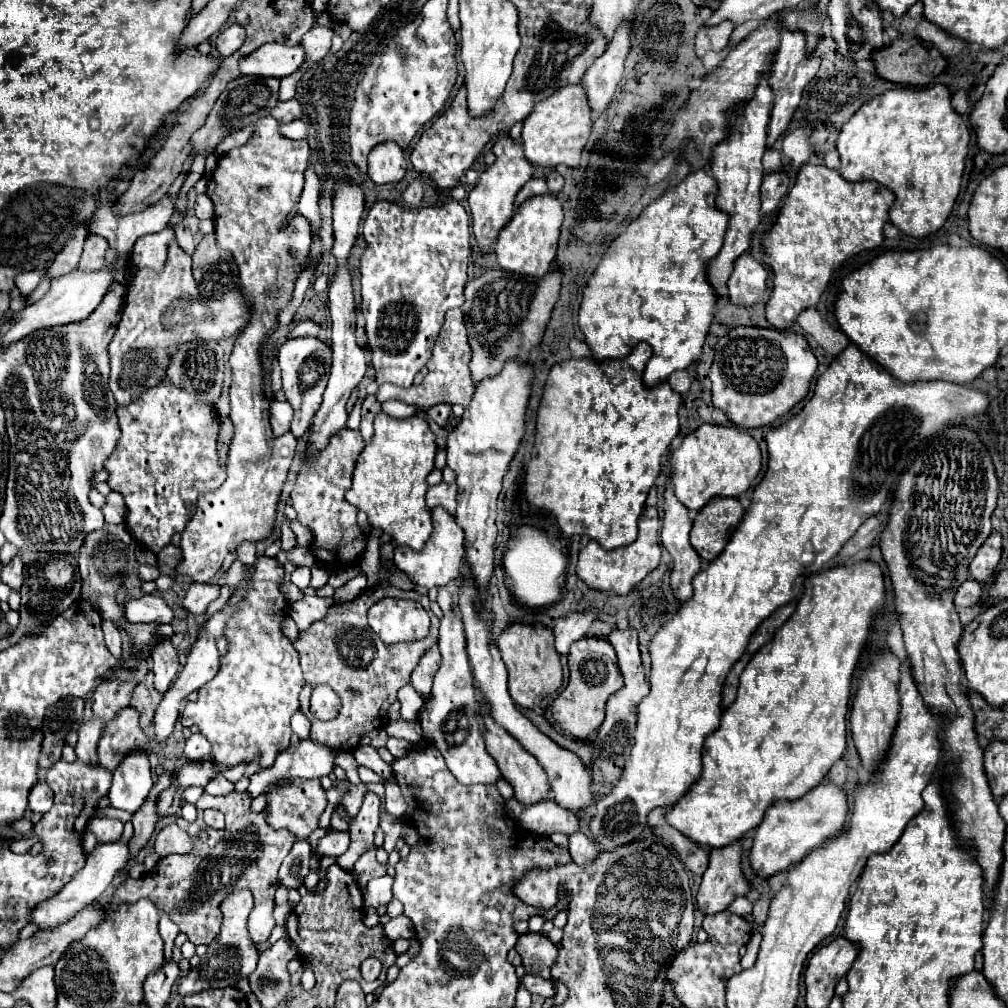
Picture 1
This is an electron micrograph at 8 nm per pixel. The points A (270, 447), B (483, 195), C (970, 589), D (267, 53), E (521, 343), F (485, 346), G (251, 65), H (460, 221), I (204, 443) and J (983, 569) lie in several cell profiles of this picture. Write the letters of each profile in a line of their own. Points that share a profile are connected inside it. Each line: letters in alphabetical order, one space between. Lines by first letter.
A
B
C
D G
E F
H
I
J

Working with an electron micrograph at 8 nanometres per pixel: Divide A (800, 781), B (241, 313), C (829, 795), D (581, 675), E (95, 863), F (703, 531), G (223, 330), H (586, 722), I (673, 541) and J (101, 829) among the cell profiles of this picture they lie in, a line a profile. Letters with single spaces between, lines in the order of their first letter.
A
B G
C
D H
E
F
I
J

